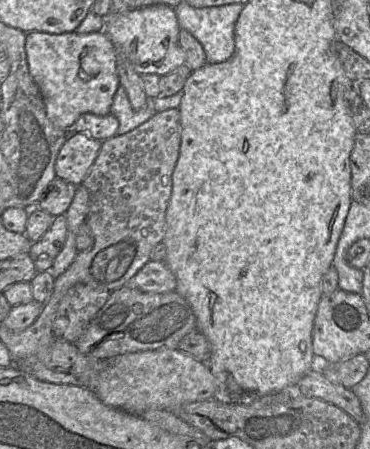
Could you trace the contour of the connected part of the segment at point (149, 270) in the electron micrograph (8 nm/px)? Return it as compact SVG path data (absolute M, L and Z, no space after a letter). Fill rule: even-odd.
M164 261L147 262L126 284L148 293L175 291L176 278Z

